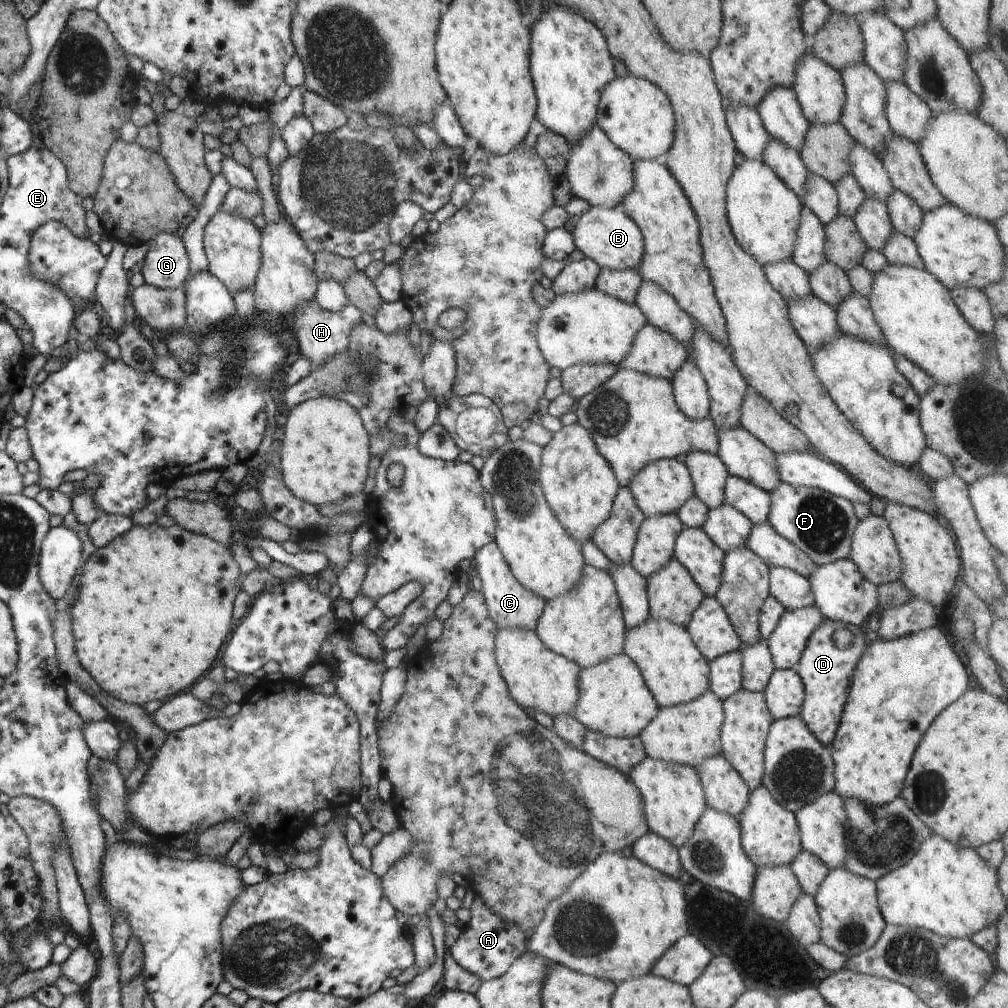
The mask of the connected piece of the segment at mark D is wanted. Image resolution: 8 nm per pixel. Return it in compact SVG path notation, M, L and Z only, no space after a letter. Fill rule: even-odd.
M824 618L822 624L812 632L806 644L806 648L800 658L799 666L796 668L798 676L802 679L805 694L800 716L812 734L827 747L833 742L846 699L851 685L851 676L866 648L867 640L859 626L846 624L840 621L831 621ZM849 629L854 636L852 644L848 648L838 648L832 640L832 634L836 630Z

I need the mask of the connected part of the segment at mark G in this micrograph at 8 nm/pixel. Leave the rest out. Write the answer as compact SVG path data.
M158 232L148 245L141 270L144 282L156 288L180 288L190 276L184 240L176 234Z

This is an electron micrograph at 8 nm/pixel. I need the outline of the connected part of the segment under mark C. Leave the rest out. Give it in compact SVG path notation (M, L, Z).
M495 541L489 542L476 552L473 561L473 572L478 572L480 575L482 596L485 598L489 617L496 624L497 630L526 628L530 632L536 632L536 624L538 624L538 618L542 616L542 610L546 606L546 601L530 592L530 590L526 590L514 578L514 574L512 574Z

